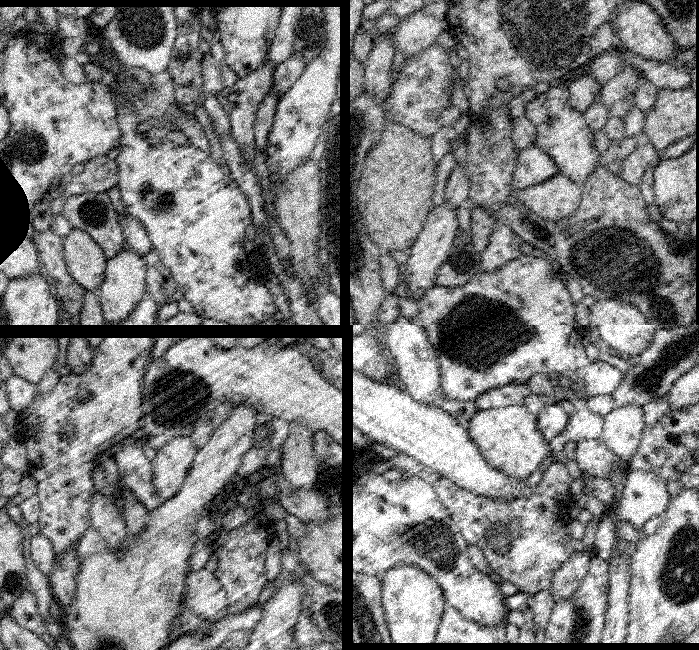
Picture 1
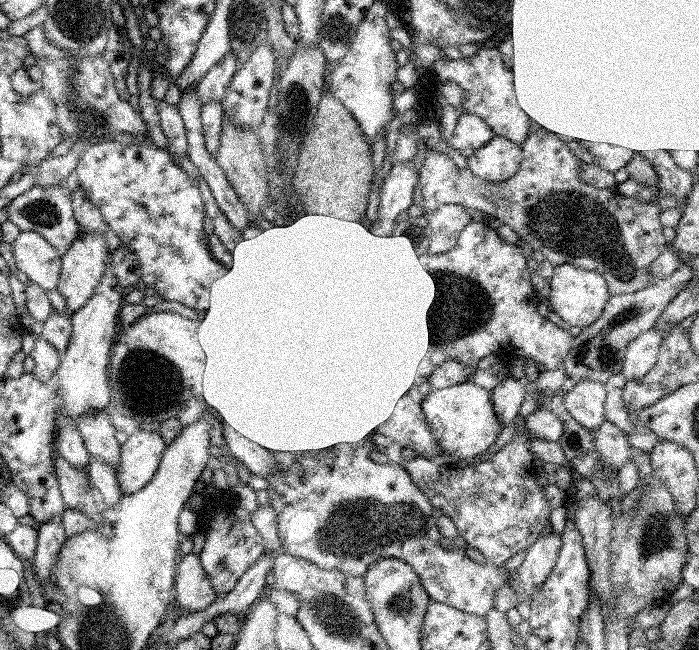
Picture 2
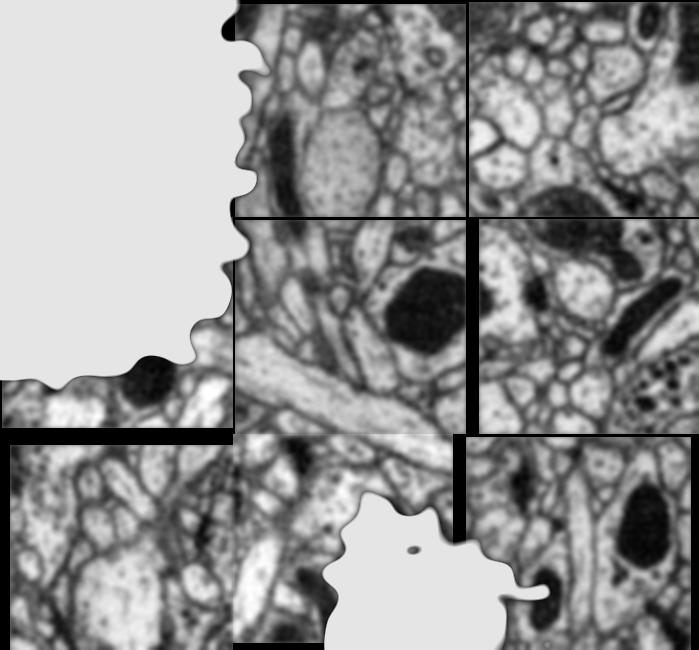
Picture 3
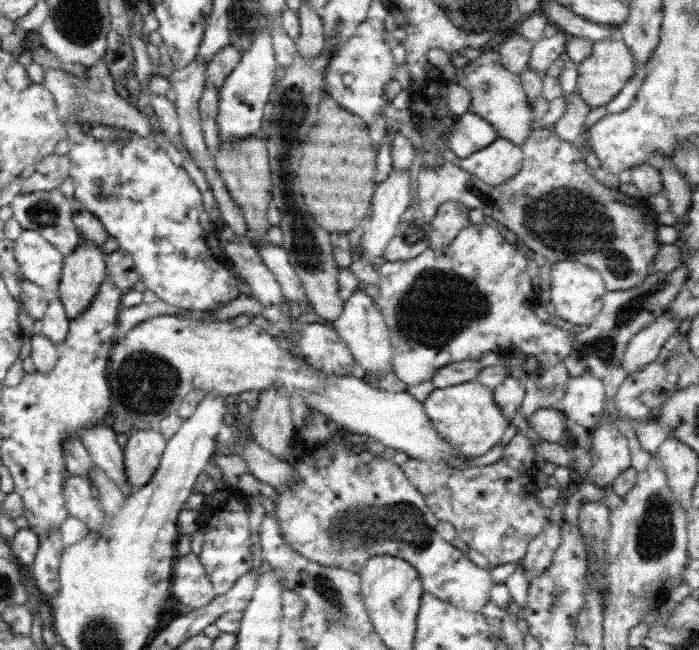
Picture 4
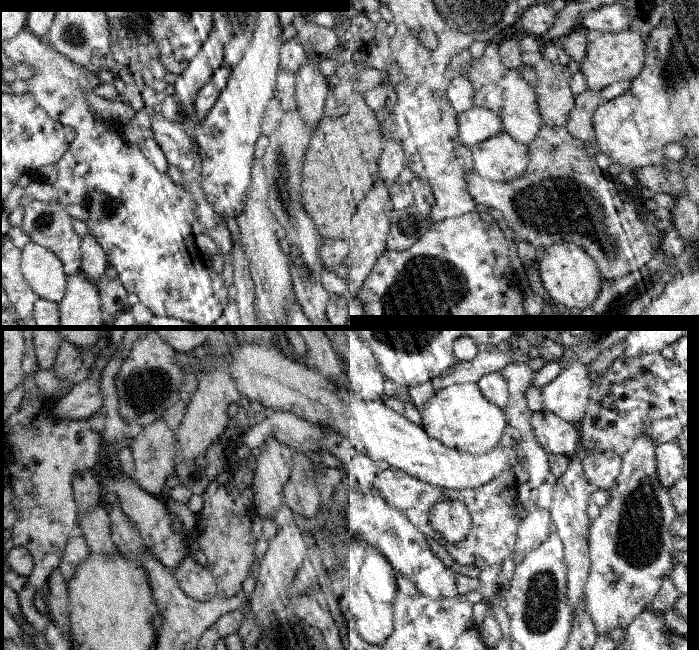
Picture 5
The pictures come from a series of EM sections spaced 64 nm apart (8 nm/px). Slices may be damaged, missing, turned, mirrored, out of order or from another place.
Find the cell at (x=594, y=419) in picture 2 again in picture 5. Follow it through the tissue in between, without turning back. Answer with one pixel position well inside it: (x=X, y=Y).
(x=568, y=397)

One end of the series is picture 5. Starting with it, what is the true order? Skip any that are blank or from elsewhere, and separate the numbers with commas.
5, 3, 1, 4, 2

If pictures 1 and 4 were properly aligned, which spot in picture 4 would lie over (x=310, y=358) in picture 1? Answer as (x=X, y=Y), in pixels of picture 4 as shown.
(x=273, y=332)

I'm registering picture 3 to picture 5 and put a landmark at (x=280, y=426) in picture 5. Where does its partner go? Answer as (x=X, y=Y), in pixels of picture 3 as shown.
(x=279, y=423)

